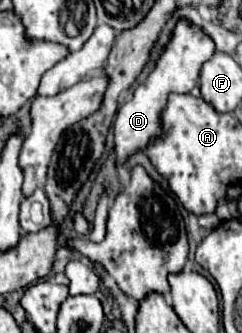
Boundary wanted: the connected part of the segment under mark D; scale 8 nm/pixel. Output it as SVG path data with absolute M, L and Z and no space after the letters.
M181 17L177 25L171 31L169 43L161 51L155 69L149 73L149 77L135 89L133 99L119 107L117 119L115 119L115 153L119 161L125 161L129 155L133 155L139 149L145 149L147 143L161 133L159 115L167 103L169 93L191 93L199 79L201 65L211 59L215 53L213 39L203 31L203 27L195 25L187 17Z

